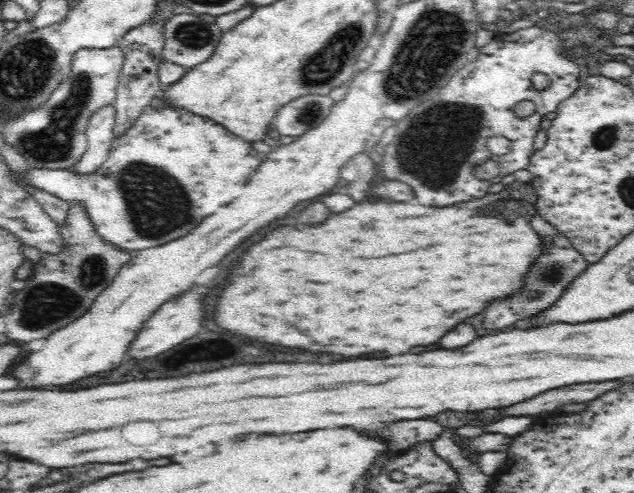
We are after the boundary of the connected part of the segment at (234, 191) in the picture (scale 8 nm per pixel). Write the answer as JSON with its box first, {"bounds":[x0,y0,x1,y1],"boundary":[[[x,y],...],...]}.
{"bounds":[21,104,261,252],"boundary":[[[151,104],[125,134],[113,138],[106,159],[95,172],[79,176],[70,169],[33,168],[21,179],[65,199],[65,202],[71,199],[83,201],[97,234],[123,251],[134,252],[164,243],[161,240],[173,240],[173,236],[189,232],[189,228],[193,228],[193,220],[225,210],[233,198],[243,198],[247,194],[245,184],[251,178],[253,168],[261,164],[261,156],[251,143],[225,132],[211,120],[189,114],[162,104]]]}

